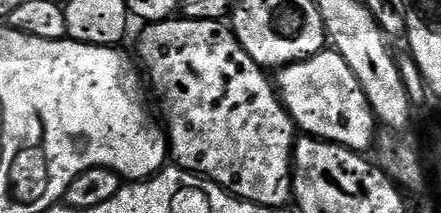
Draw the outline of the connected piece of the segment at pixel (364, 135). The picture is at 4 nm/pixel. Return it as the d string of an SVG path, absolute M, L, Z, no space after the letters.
M326 47L306 61L297 61L293 65L284 66L275 73L275 88L281 101L293 117L293 123L302 134L316 137L318 141L331 141L355 153L364 154L365 149L374 148L374 138L379 130L379 122L373 113L371 103L367 103L367 95L363 95L363 87L359 79L355 79L355 71L347 67L347 59L339 55L337 50Z

